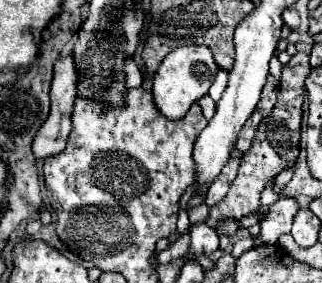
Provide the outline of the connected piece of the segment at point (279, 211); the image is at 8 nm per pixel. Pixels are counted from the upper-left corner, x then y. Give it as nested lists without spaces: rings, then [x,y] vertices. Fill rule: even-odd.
[[[281,197],[281,201],[275,201],[261,221],[259,237],[265,243],[275,243],[279,235],[291,231],[291,223],[297,211],[299,211],[299,203],[293,197]]]

